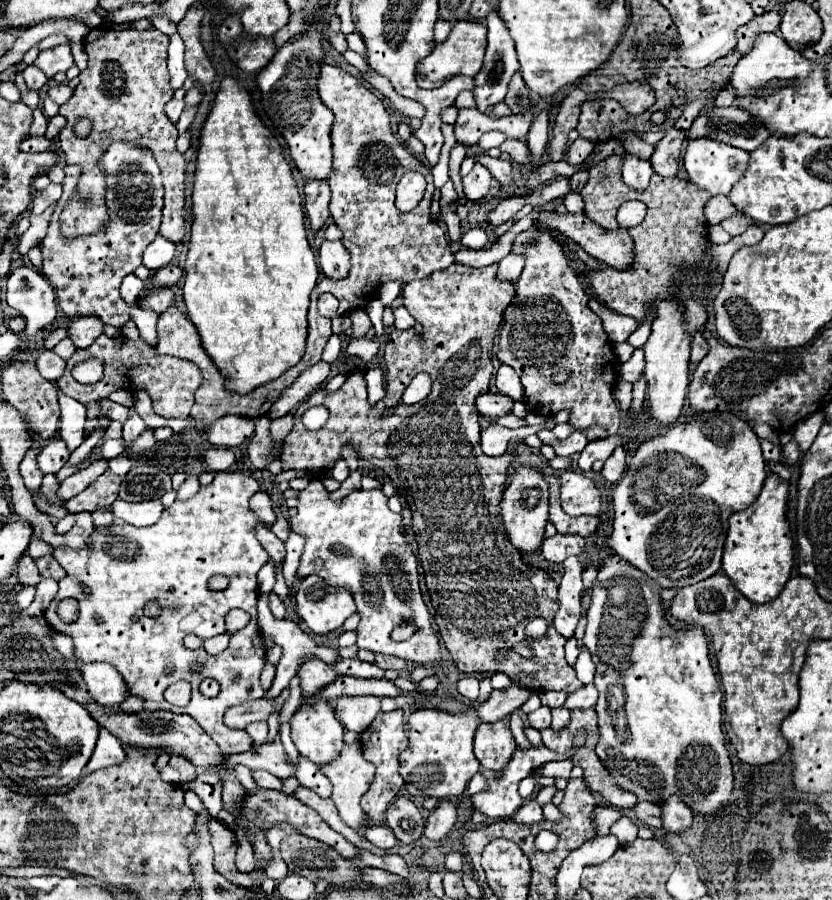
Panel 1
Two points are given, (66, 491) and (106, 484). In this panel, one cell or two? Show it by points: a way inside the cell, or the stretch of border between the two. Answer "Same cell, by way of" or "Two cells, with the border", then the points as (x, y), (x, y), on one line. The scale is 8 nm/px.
Two cells, with the border (63, 503), (68, 502), (68, 500), (83, 492), (98, 476), (101, 476), (109, 469)

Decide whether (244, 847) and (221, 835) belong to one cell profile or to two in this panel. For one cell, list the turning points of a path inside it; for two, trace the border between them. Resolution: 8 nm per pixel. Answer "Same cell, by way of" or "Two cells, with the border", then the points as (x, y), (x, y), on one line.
Two cells, with the border (237, 842), (237, 851), (235, 853), (236, 868), (240, 872), (250, 873)

